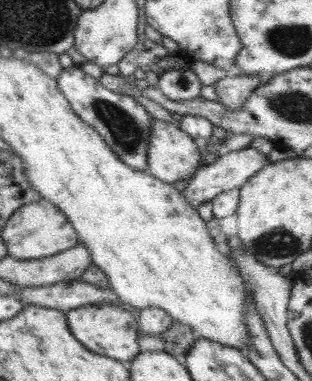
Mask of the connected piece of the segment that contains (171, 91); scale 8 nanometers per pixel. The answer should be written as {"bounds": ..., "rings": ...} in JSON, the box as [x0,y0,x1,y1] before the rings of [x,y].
{"bounds":[157,69,203,101],"rings":[[[193,69],[165,70],[157,88],[172,101],[193,101],[201,96],[203,87]]]}

